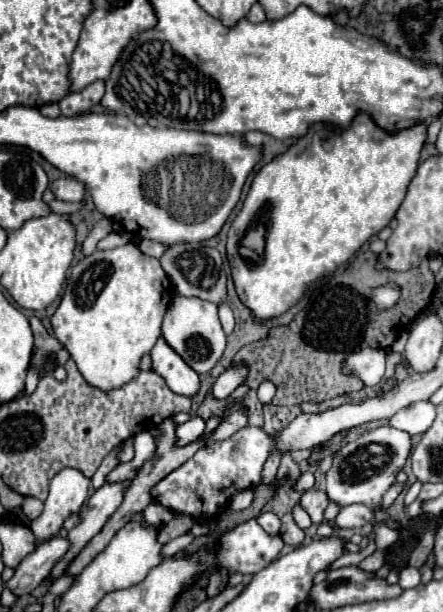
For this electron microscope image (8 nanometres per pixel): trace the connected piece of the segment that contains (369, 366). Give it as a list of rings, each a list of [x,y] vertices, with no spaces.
[[[364,348],[356,354],[350,354],[348,366],[344,368],[346,372],[354,372],[358,376],[384,376],[384,366],[386,366],[386,350],[376,350],[376,348]]]

